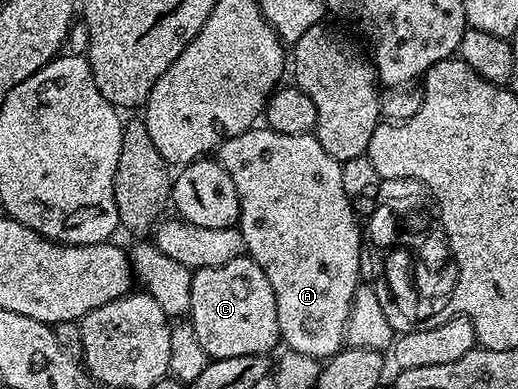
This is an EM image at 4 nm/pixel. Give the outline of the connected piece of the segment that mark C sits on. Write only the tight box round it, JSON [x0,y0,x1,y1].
[190,257,281,360]

